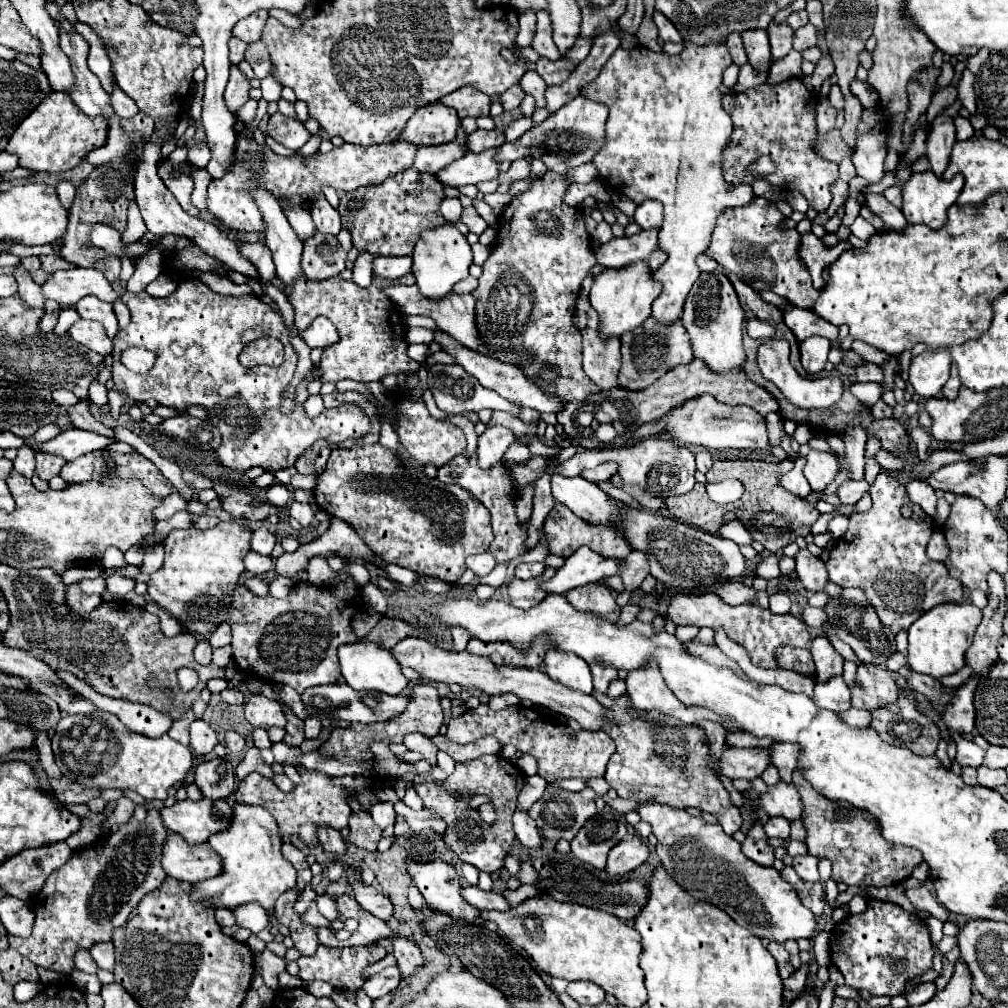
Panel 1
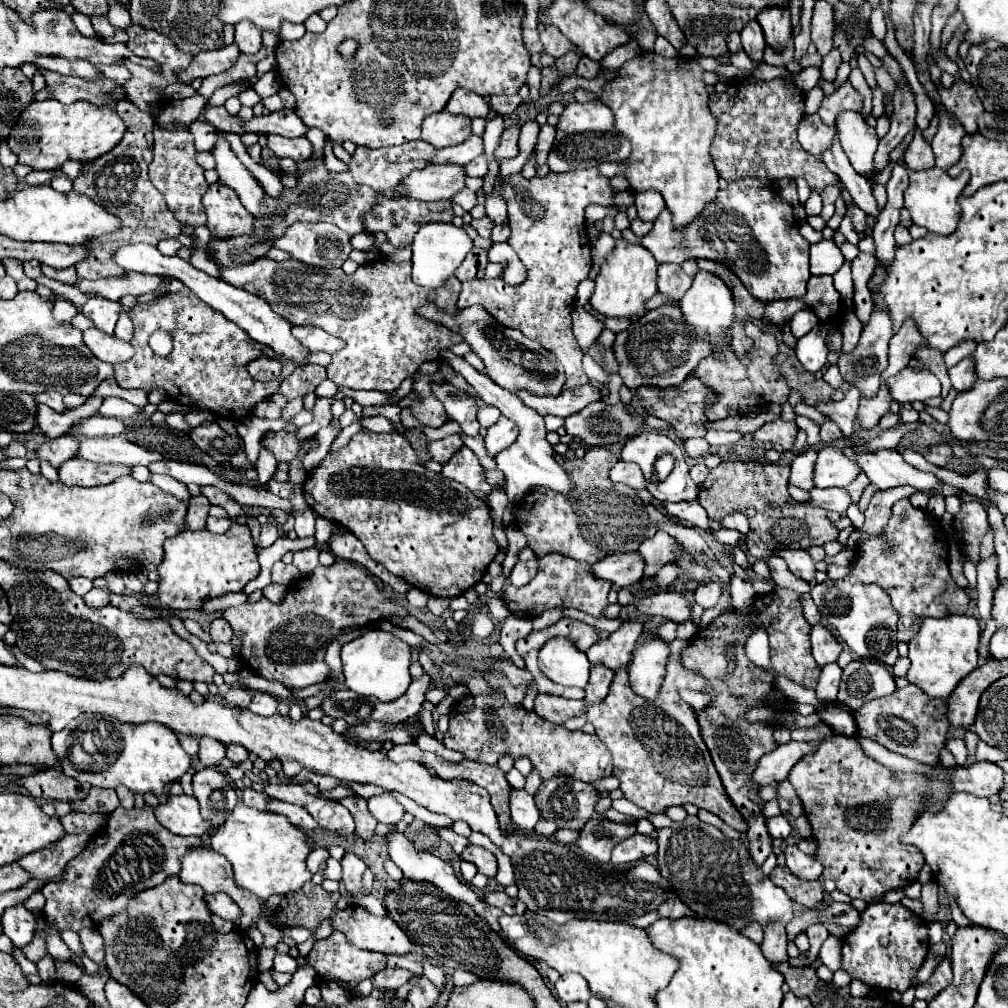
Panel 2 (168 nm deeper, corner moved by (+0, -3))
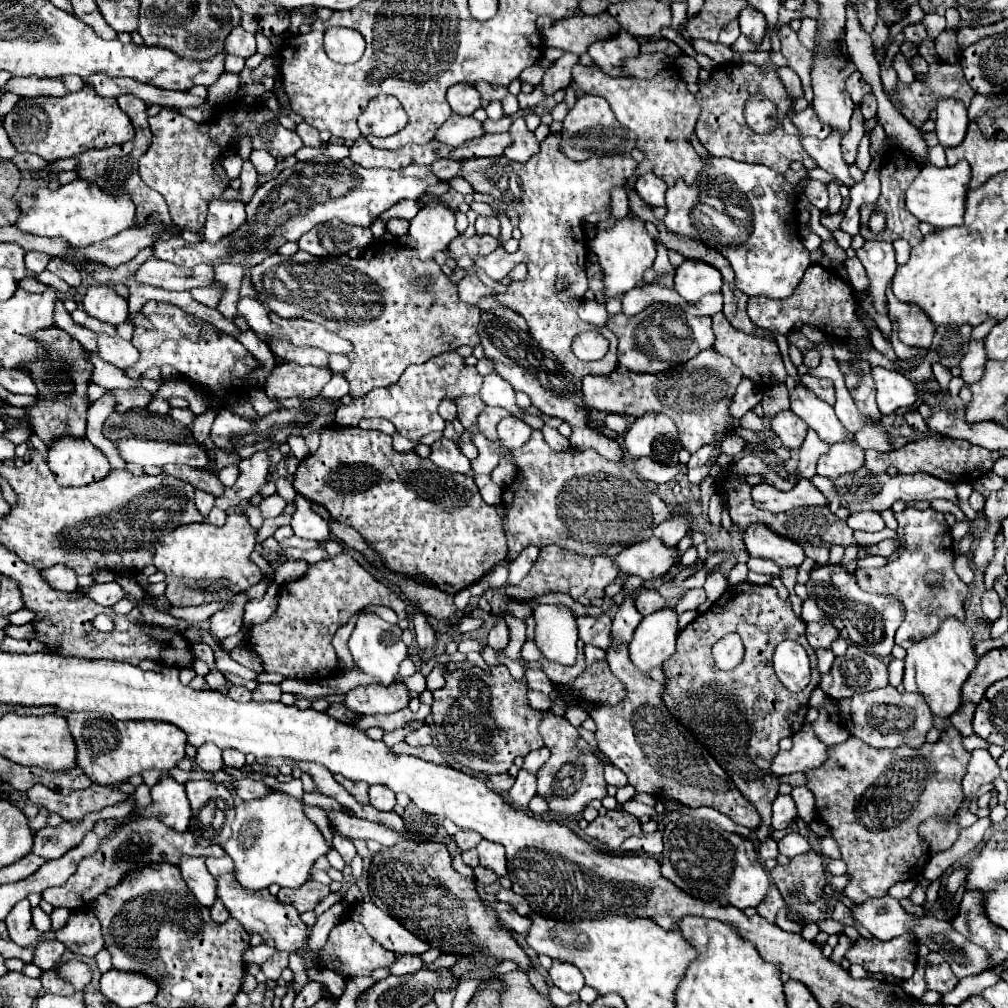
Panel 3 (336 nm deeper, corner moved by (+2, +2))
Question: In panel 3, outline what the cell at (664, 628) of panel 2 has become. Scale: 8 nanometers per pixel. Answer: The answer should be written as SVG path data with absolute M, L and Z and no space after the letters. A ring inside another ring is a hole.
M691 589L687 591L675 605L675 611L677 615L683 615L685 611L691 611L691 609L697 609L701 603L705 603L707 595L705 595L705 589Z

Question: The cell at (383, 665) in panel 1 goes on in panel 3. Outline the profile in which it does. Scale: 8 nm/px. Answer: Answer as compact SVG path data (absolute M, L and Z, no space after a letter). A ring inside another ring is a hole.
M375 613L361 615L357 619L357 625L355 625L347 645L349 645L349 651L353 655L355 665L363 673L377 677L383 687L387 687L387 685L391 685L395 681L395 677L399 673L399 665L407 657L407 645L401 641L401 629L397 625L391 625L391 623L383 621Z

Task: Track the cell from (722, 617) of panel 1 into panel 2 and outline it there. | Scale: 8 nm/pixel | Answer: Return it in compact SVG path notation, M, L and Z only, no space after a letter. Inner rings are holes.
M667 590L667 592L657 592L651 596L641 596L637 598L635 606L647 616L661 616L673 622L689 620L689 606L679 592Z

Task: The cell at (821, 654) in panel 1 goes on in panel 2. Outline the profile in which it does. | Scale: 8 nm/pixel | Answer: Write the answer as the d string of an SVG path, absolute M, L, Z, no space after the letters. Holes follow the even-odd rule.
M813 626L811 648L813 648L813 658L819 666L825 666L829 662L837 662L837 656L843 650L843 646L833 636L833 632L827 630L825 626Z

